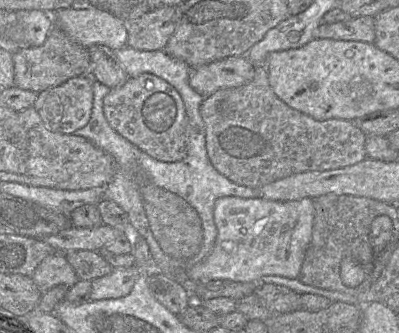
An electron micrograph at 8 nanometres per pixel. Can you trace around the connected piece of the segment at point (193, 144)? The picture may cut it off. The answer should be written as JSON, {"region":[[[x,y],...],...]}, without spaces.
{"region":[[[125,46],[114,53],[129,78],[150,73],[169,83],[179,93],[186,111],[186,156],[177,162],[156,160],[114,131],[103,113],[103,99],[110,89],[97,81],[93,82],[90,119],[73,134],[89,140],[113,158],[115,173],[103,189],[103,199],[118,204],[125,211],[128,226],[146,240],[155,270],[188,285],[187,271],[205,259],[215,244],[215,201],[228,196],[255,198],[259,197],[259,190],[233,183],[211,164],[206,151],[205,125],[200,115],[204,98],[190,86],[190,67],[186,63],[170,57],[164,50],[139,51]]]}

